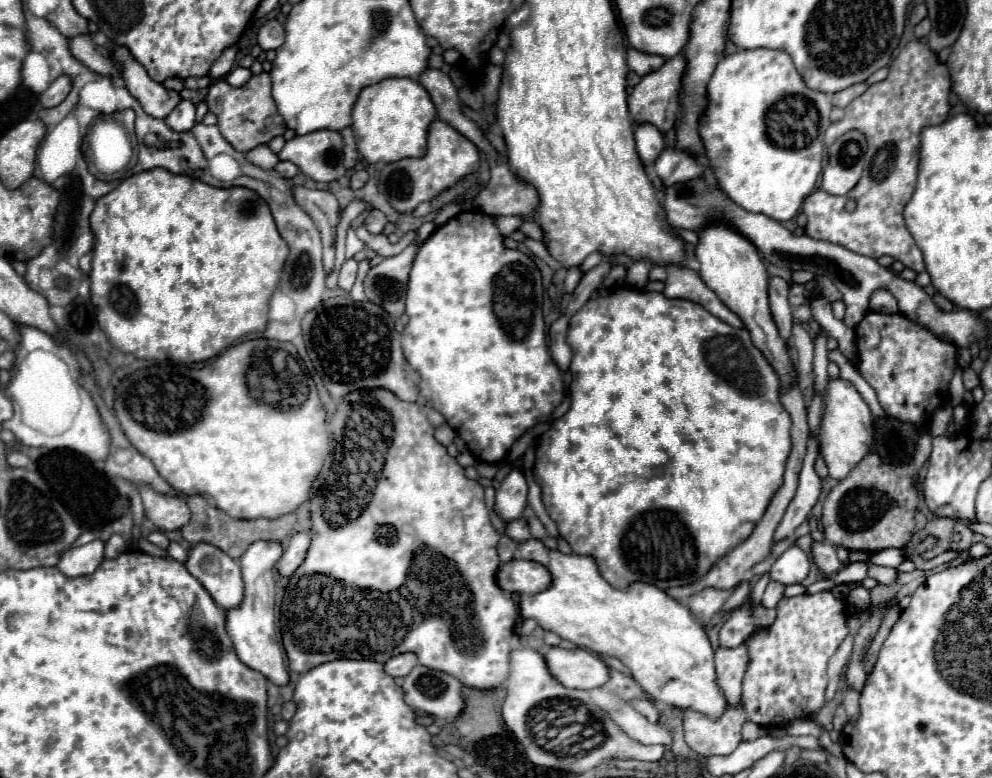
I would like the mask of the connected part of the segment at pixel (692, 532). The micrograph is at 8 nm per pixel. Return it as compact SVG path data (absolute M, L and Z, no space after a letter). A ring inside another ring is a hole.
M618 288L606 296L598 294L594 298L590 298L574 316L570 316L570 322L568 322L568 334L566 334L566 342L568 346L572 348L572 364L570 364L570 372L572 372L572 384L570 384L570 408L564 416L560 416L558 420L554 420L552 428L556 432L544 432L544 446L542 446L542 438L540 438L540 446L536 450L536 464L534 464L534 480L536 484L542 488L542 482L544 482L544 508L548 512L548 516L556 522L558 526L558 532L560 536L570 544L572 552L574 554L588 554L588 556L594 556L598 568L600 568L600 574L612 584L612 586L622 586L624 584L632 584L632 582L648 582L648 584L654 584L662 590L668 590L668 588L674 588L674 586L684 586L684 584L690 584L694 580L698 580L704 572L708 572L708 568L718 560L722 558L728 550L732 550L736 544L740 544L744 538L750 536L752 528L756 526L756 520L760 520L760 516L764 514L764 508L768 506L768 496L772 496L772 492L776 492L776 488L780 488L780 480L782 480L782 474L784 474L784 464L788 460L788 452L790 452L790 416L788 412L784 410L784 406L780 404L778 400L778 388L780 388L780 378L776 374L776 370L770 366L770 362L764 358L764 354L752 344L752 338L748 334L746 328L738 328L736 334L732 334L734 328L726 322L722 322L720 318L712 316L708 310L704 310L700 304L696 302L690 302L690 300L684 300L684 298L666 298L662 292L638 292L634 288Z

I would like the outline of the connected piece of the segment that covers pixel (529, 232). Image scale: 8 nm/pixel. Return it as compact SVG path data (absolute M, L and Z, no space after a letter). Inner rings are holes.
M524 218L522 232L526 232L526 236L530 236L530 238L536 238L538 242L542 242L542 240L544 240L544 232L542 232L542 228L540 228L538 224L534 224L534 220Z

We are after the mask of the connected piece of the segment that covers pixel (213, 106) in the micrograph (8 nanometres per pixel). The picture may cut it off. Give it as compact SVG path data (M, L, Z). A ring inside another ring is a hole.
M260 72L252 76L244 86L234 88L226 80L216 80L208 88L208 110L218 118L218 128L222 136L238 150L238 152L250 152L252 148L260 144L268 144L274 136L284 134L286 126L282 116L276 110L274 98L272 98L272 84L268 72Z

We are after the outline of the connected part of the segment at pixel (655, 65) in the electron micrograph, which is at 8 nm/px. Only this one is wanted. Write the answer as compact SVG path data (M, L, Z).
M634 48L628 50L628 68L634 70L638 76L646 76L650 72L656 72L662 68L666 58L662 56L648 56L642 52L636 52Z

